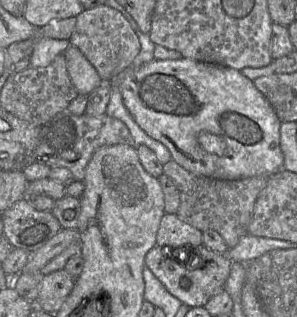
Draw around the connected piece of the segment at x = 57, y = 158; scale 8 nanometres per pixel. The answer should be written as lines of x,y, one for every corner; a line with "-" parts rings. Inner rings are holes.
65,109
40,126
39,143
29,164
40,162
51,168
64,167
71,171
75,180
83,181
86,167
94,152
100,147
118,144
137,147
128,127
122,121
106,114
74,115

